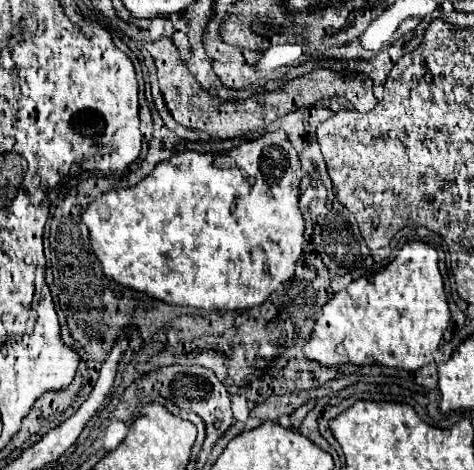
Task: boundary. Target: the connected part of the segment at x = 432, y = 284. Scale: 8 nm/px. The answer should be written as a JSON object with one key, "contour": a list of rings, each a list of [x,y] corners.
{"contour":[[[423,242],[405,244],[395,260],[373,276],[353,280],[345,290],[337,292],[323,308],[315,322],[313,334],[305,344],[305,358],[315,360],[323,366],[355,364],[367,366],[379,362],[379,366],[419,370],[431,362],[431,354],[437,352],[443,332],[449,326],[449,308],[443,288],[443,280],[437,268],[437,250]]]}

